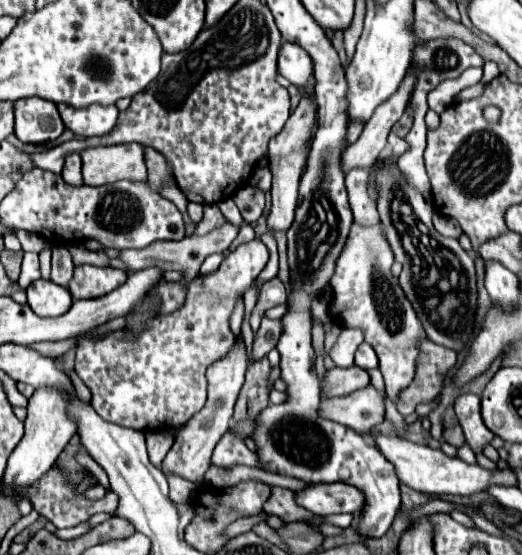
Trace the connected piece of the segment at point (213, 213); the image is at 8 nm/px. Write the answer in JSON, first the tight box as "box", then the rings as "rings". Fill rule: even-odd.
{"box":[194,204,226,234],"rings":[[[216,204],[204,206],[204,220],[200,224],[196,224],[194,234],[206,234],[206,232],[210,232],[212,228],[216,228],[216,226],[220,226],[224,222],[226,222],[226,218],[220,214],[220,210],[218,210]]]}

